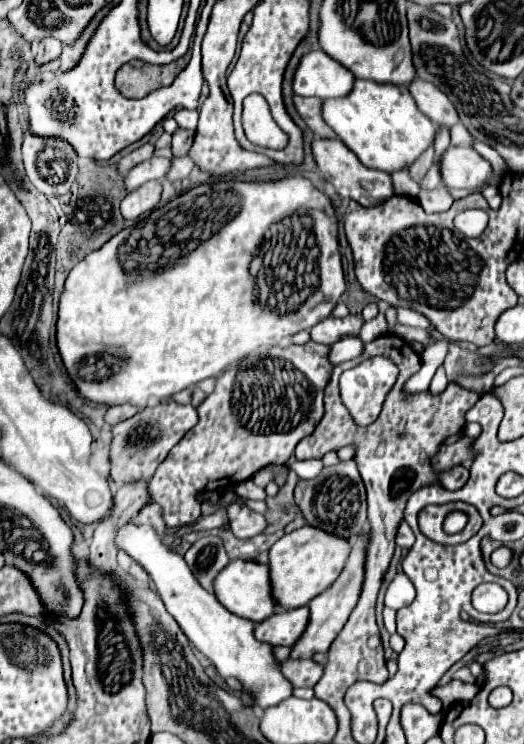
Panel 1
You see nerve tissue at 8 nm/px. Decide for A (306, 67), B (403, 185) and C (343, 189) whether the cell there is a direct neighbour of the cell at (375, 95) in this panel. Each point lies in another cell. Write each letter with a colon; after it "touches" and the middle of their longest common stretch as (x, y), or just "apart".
A: touches (342, 97)
B: touches (399, 170)
C: touches (360, 159)

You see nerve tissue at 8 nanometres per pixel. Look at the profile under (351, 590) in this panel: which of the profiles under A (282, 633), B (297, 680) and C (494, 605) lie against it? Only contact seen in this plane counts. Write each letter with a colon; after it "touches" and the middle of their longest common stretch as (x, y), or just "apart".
A: touches (305, 628)
B: touches (300, 658)
C: apart

